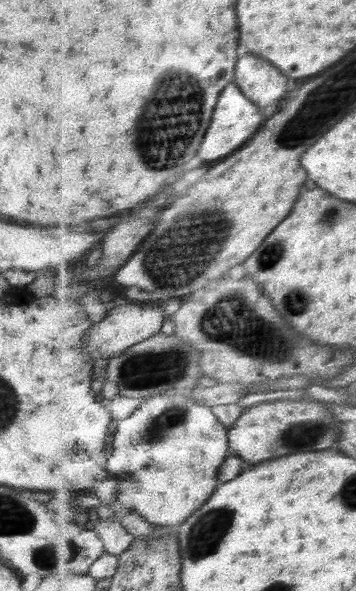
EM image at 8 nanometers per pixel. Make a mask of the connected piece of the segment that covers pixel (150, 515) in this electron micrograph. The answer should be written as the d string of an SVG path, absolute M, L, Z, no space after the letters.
M178 392L157 395L152 399L147 399L129 418L118 421L116 426L116 433L112 445L114 446L114 452L109 459L108 467L112 477L120 479L128 479L132 484L130 491L127 495L119 498L120 503L117 507L122 512L140 512L150 523L159 524L162 526L175 526L179 527L184 522L187 522L200 508L204 507L204 504L209 502L209 499L217 492L220 484L220 468L226 463L229 456L232 455L230 448L230 428L217 416L214 411L214 407L211 405L204 405L197 402L190 393Z

